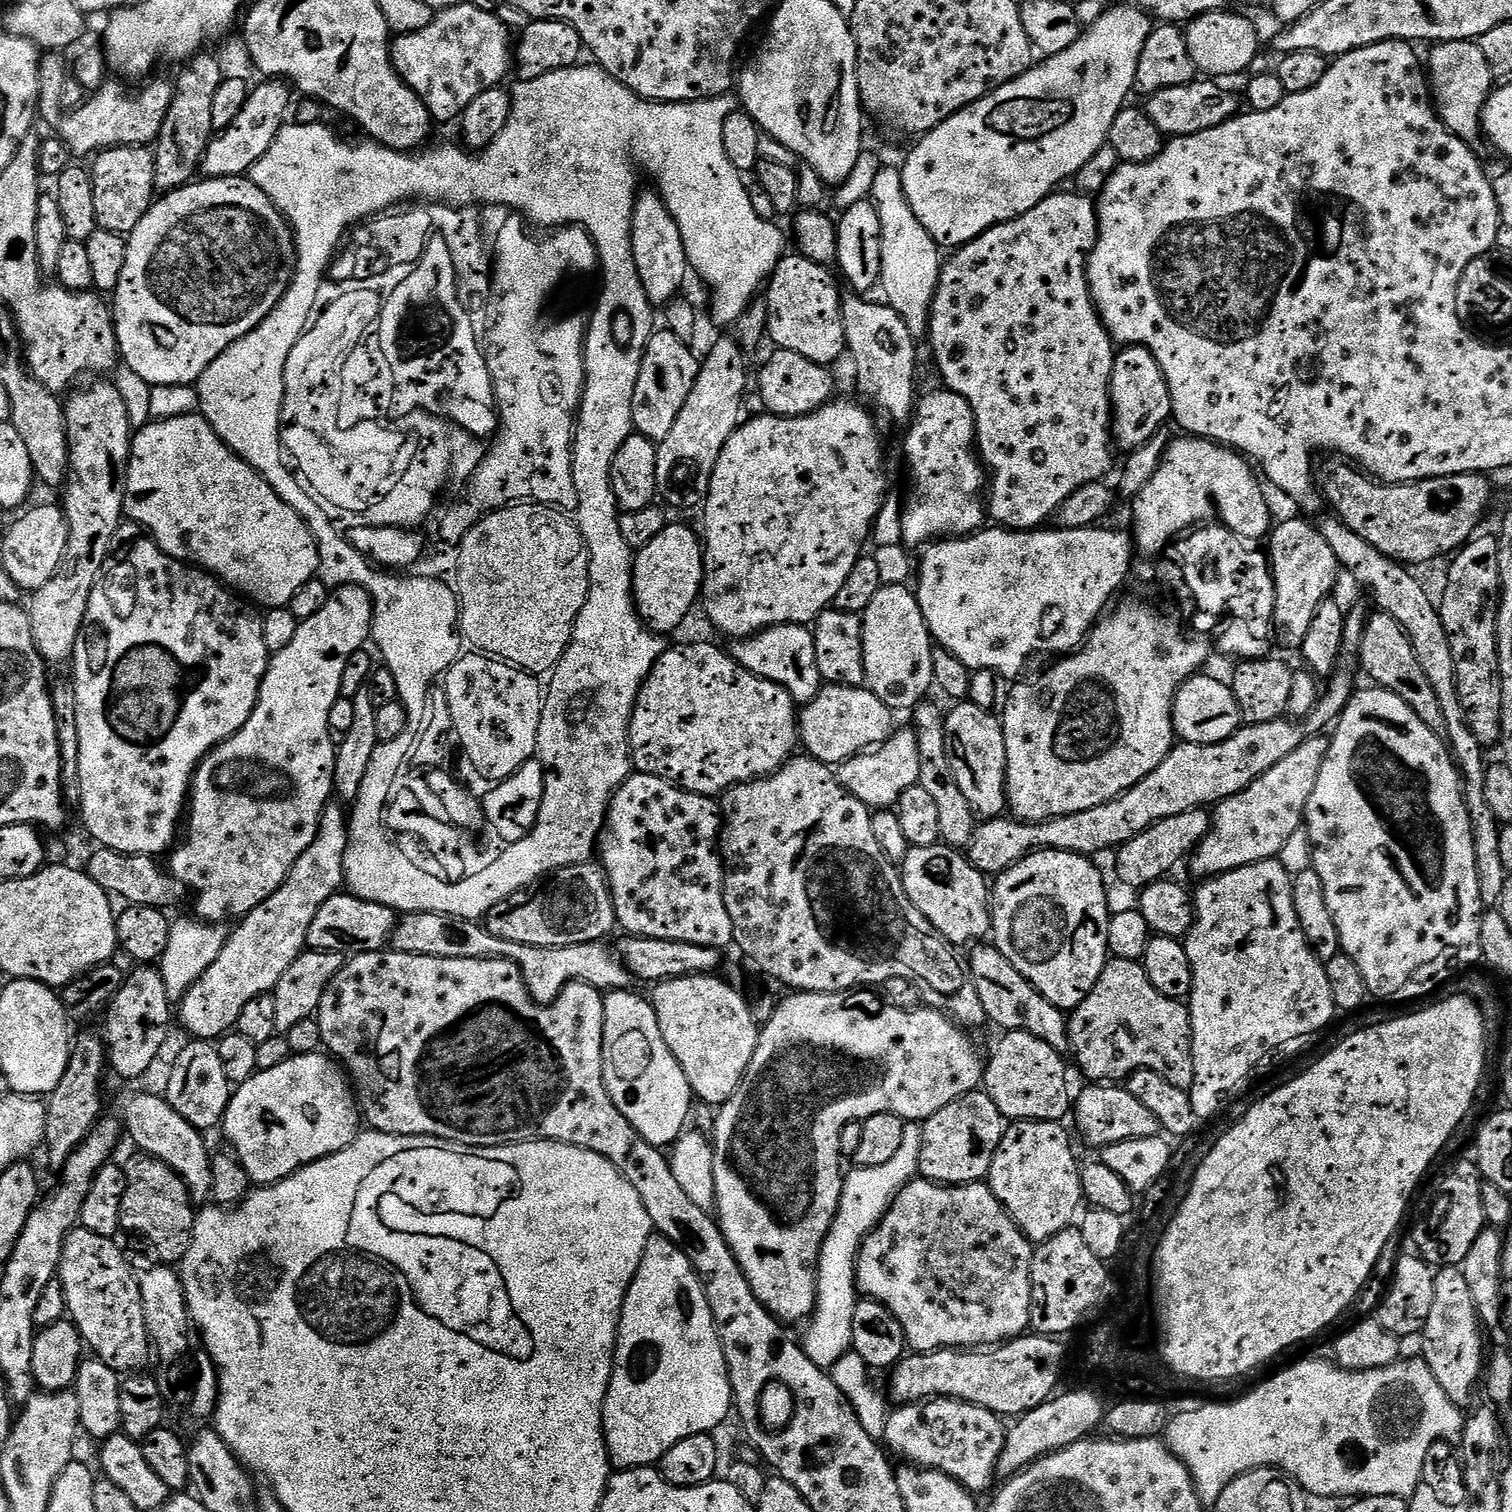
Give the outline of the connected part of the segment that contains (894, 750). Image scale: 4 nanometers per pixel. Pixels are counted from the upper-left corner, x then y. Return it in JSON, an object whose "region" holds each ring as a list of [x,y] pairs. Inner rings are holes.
{"region":[[[897,727],[886,743],[879,748],[861,752],[859,756],[842,762],[835,769],[836,780],[854,798],[863,802],[870,810],[888,810],[920,782],[918,766],[918,742],[911,727]]]}

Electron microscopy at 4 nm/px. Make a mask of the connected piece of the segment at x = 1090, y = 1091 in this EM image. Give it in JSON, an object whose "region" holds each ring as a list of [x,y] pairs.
{"region":[[[1092,1082],[1080,1092],[1080,1097],[1074,1100],[1074,1116],[1076,1112],[1076,1128],[1080,1131],[1080,1136],[1089,1144],[1093,1150],[1099,1150],[1110,1146],[1114,1142],[1126,1142],[1134,1138],[1150,1138],[1151,1136],[1161,1135],[1162,1129],[1158,1118],[1154,1118],[1154,1114],[1150,1114],[1150,1110],[1146,1110],[1146,1106],[1142,1106],[1142,1102],[1138,1102],[1138,1098],[1134,1098],[1134,1094],[1130,1094],[1127,1087],[1117,1086],[1112,1082]]]}

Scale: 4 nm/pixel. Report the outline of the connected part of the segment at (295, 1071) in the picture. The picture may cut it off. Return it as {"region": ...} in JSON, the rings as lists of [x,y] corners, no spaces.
{"region":[[[323,1051],[305,1056],[288,1057],[282,1066],[265,1072],[257,1070],[244,1084],[233,1091],[232,1101],[222,1121],[222,1133],[232,1143],[231,1151],[246,1170],[253,1185],[277,1184],[298,1169],[316,1160],[333,1156],[356,1141],[362,1131],[362,1117],[356,1103],[356,1093],[345,1069]]]}

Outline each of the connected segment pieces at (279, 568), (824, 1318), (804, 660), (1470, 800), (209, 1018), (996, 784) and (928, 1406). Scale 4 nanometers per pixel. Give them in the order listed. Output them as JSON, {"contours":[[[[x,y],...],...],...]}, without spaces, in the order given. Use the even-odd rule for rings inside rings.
{"contours":[[[[199,414],[148,422],[148,425],[141,432],[139,429],[133,435],[132,450],[128,453],[124,478],[124,516],[127,519],[132,519],[136,524],[141,524],[148,531],[145,533],[156,541],[156,544],[166,555],[174,557],[175,560],[183,560],[185,564],[195,566],[215,576],[217,580],[223,582],[229,589],[243,594],[253,605],[259,606],[264,610],[286,608],[290,598],[294,598],[296,591],[305,582],[313,580],[320,571],[320,547],[316,545],[316,539],[308,528],[308,524],[289,504],[282,502],[282,498],[278,498],[278,494],[274,494],[274,490],[260,477],[260,473],[255,472],[241,456],[231,452],[222,442],[222,438],[218,438],[218,434],[212,429],[206,417]]],[[[906,1123],[906,1134],[902,1134],[902,1150],[898,1150],[898,1154],[894,1154],[894,1158],[890,1158],[890,1162],[886,1162],[886,1166],[853,1167],[852,1173],[849,1171],[844,1177],[838,1214],[830,1226],[828,1236],[824,1239],[824,1245],[820,1251],[820,1270],[816,1278],[816,1309],[812,1311],[812,1315],[807,1321],[808,1329],[804,1332],[804,1340],[802,1339],[803,1350],[810,1358],[810,1362],[814,1362],[814,1366],[828,1370],[843,1355],[852,1351],[852,1323],[854,1322],[854,1306],[858,1299],[856,1259],[860,1248],[864,1245],[864,1239],[880,1225],[880,1219],[887,1214],[896,1195],[911,1180],[917,1179],[920,1170],[920,1155],[922,1154],[920,1130],[919,1123]]],[[[774,624],[762,632],[746,636],[731,645],[732,657],[750,674],[766,678],[782,686],[792,695],[797,705],[809,704],[822,687],[818,670],[818,654],[814,654],[814,634],[812,628],[803,624]]],[[[1339,518],[1319,521],[1318,527],[1322,538],[1330,550],[1334,550],[1334,558],[1340,564],[1341,569],[1349,572],[1366,591],[1372,595],[1375,607],[1379,611],[1390,614],[1402,630],[1410,638],[1410,646],[1414,646],[1414,658],[1422,666],[1430,686],[1434,686],[1434,694],[1438,694],[1438,703],[1442,706],[1442,714],[1446,718],[1446,743],[1452,753],[1452,759],[1456,761],[1456,767],[1460,769],[1460,778],[1464,790],[1464,801],[1470,814],[1472,833],[1474,834],[1474,854],[1476,855],[1476,869],[1478,870],[1478,890],[1485,906],[1494,906],[1502,895],[1502,885],[1506,882],[1509,873],[1506,866],[1502,866],[1502,858],[1498,854],[1498,838],[1500,837],[1501,825],[1494,818],[1490,806],[1486,806],[1486,794],[1484,793],[1484,760],[1485,745],[1474,738],[1470,726],[1465,722],[1462,714],[1462,706],[1458,702],[1458,690],[1456,689],[1456,671],[1454,670],[1454,654],[1450,654],[1450,638],[1446,638],[1446,630],[1442,626],[1440,609],[1428,597],[1426,589],[1420,585],[1416,576],[1411,576],[1409,569],[1397,560],[1391,560],[1386,554],[1374,550],[1370,542],[1358,538]]],[[[329,802],[320,815],[314,842],[302,850],[282,886],[229,931],[222,954],[210,962],[206,974],[193,982],[188,993],[178,1001],[178,1024],[180,1020],[189,1037],[216,1042],[229,1035],[235,1029],[242,1009],[253,998],[269,995],[275,990],[278,978],[282,978],[305,951],[310,922],[314,922],[323,904],[330,902],[330,898],[345,887],[344,855],[348,849],[349,819],[343,803]]],[[[960,702],[955,705],[953,712],[949,711],[944,717],[944,733],[946,734],[946,758],[950,758],[950,770],[954,770],[954,782],[958,782],[958,790],[966,796],[966,802],[970,802],[970,810],[976,813],[981,821],[994,820],[998,816],[1005,815],[1007,803],[1008,783],[1006,782],[1006,742],[1004,741],[1004,725],[999,715],[994,715],[989,709],[979,708],[970,702]]],[[[937,1398],[925,1400],[922,1404],[902,1404],[893,1407],[887,1413],[886,1434],[883,1443],[893,1457],[901,1456],[901,1461],[918,1468],[932,1468],[935,1472],[946,1474],[952,1480],[957,1480],[962,1487],[973,1494],[981,1494],[991,1486],[996,1476],[996,1463],[1002,1454],[1006,1428],[1001,1417],[995,1416],[977,1404]]]]}

